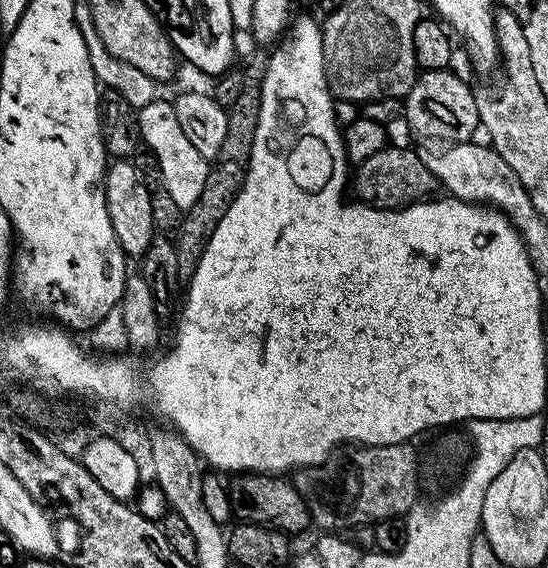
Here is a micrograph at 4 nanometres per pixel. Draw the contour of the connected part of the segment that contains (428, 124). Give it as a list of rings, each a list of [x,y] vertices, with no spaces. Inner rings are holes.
[[[454,69],[424,70],[416,77],[409,93],[405,95],[405,122],[411,125],[411,130],[416,134],[416,139],[436,138],[444,144],[457,142],[470,142],[476,136],[475,129],[480,129],[477,112],[477,101],[474,100],[475,91],[463,78],[454,74]]]

